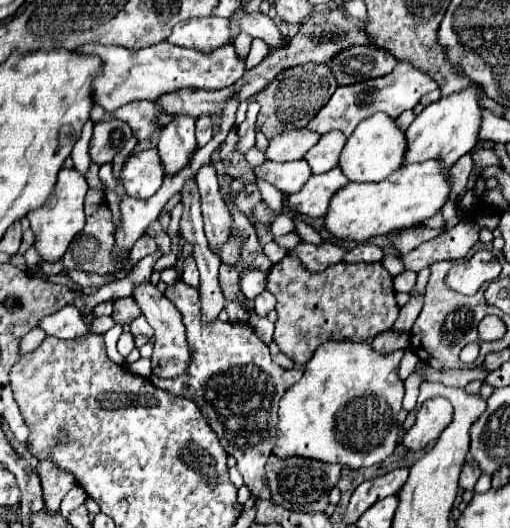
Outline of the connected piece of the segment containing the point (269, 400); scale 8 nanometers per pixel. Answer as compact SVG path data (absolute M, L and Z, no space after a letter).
M184 281L168 285L164 295L182 313L182 321L186 325L186 341L190 347L190 365L180 377L162 379L152 373L150 381L164 391L196 401L208 425L218 435L220 445L236 459L236 467L252 495L256 499L270 499L264 465L270 457L272 441L276 439L278 401L288 387L302 379L302 371L286 371L278 367L270 359L268 345L254 333L250 325L234 325L222 321L202 325L200 293L184 285Z

